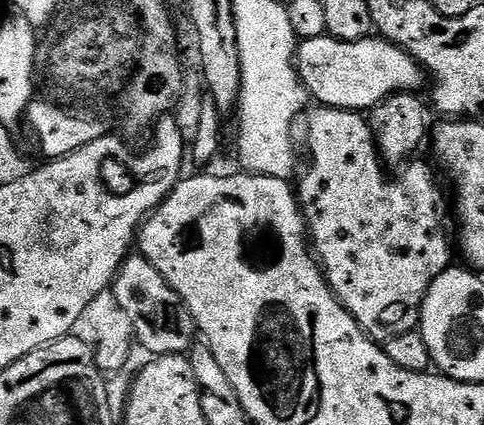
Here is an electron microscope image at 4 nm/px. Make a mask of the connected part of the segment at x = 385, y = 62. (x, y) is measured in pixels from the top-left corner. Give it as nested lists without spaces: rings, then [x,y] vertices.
[[[328,34],[302,40],[295,57],[297,73],[310,97],[327,108],[364,113],[397,92],[417,92],[426,87],[427,72],[404,48],[370,34],[363,40],[337,40]]]

